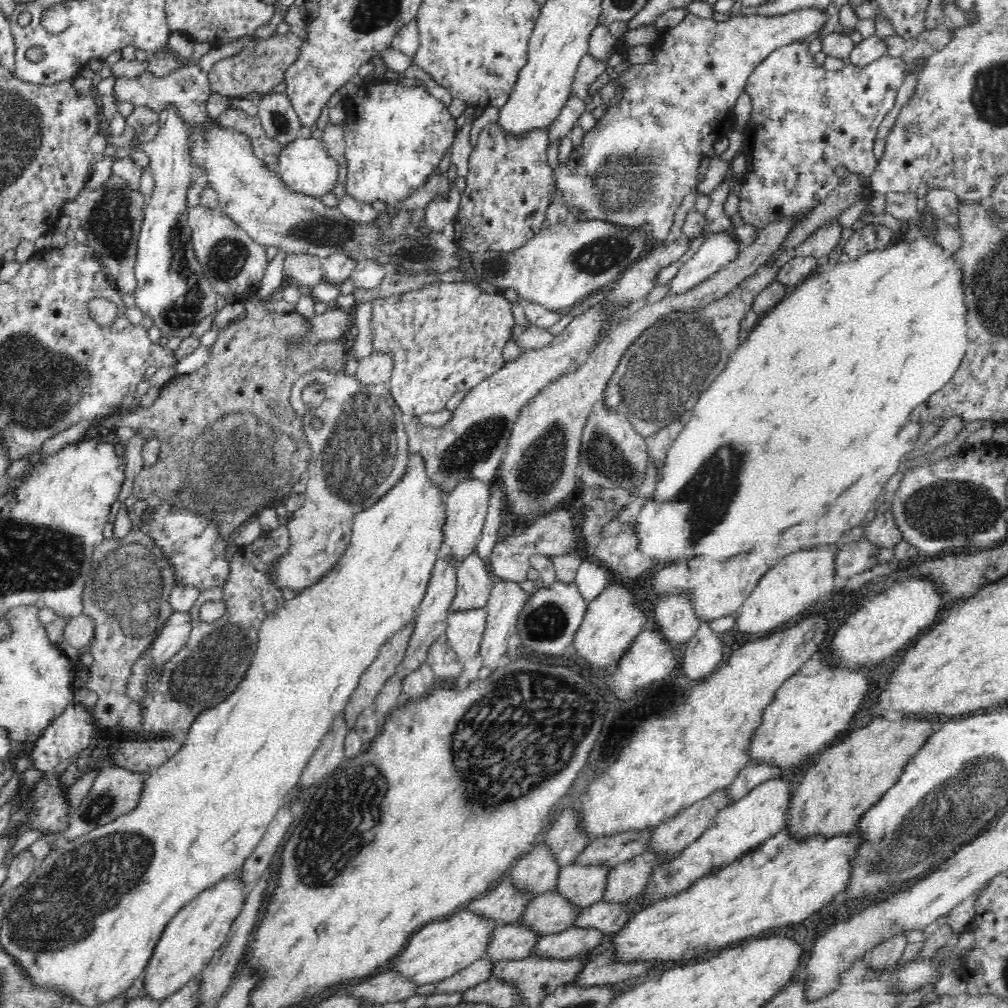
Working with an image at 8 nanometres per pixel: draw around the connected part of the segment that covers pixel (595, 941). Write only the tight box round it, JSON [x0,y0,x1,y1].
[532,927,605,960]

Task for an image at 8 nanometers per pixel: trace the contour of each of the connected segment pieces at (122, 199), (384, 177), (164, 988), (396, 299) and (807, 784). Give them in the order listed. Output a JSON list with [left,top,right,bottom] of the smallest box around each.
[[61,176,144,295],[343,81,457,205],[142,873,245,1002],[370,280,516,419],[786,714,940,838]]

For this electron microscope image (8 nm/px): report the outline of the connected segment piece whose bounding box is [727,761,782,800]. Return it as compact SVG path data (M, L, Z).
M754 761L746 765L738 776L734 778L734 782L727 788L732 800L738 800L746 796L755 786L762 784L765 780L780 776L782 768L776 763L768 763L768 761Z

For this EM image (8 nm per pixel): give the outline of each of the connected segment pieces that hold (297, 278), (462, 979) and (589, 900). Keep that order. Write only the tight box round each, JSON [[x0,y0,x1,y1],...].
[[283,253,323,292],[418,958,495,994],[556,862,612,908]]

